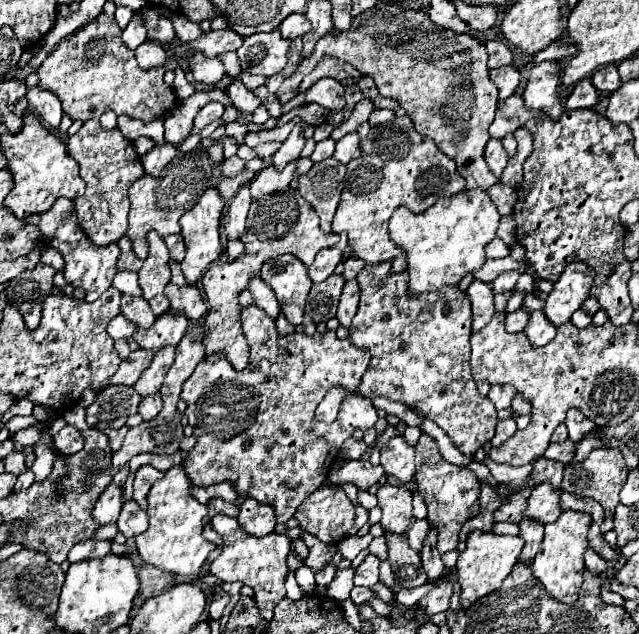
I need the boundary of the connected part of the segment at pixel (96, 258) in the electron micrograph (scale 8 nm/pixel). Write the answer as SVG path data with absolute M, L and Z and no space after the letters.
M57 198L55 204L51 206L49 212L43 214L33 214L25 220L27 224L33 224L39 228L39 232L43 234L45 242L59 250L65 258L65 268L63 268L63 276L67 280L69 286L73 288L81 288L85 290L85 300L93 302L97 300L113 282L113 276L117 274L117 256L119 256L119 248L117 244L109 244L109 246L95 246L89 242L89 238L85 236L85 232L81 232L79 224L77 224L77 214L73 208L73 200L69 198Z

